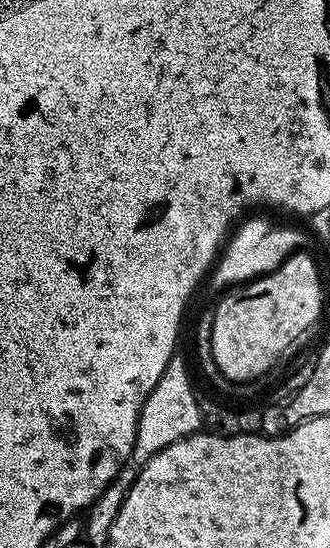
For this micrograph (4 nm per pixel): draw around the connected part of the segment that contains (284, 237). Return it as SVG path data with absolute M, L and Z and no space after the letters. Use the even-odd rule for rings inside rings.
M261 218L244 219L230 235L228 242L222 249L220 258L210 275L211 286L218 292L232 286L248 283L271 273L281 265L286 258L307 245L306 234L295 228L277 226Z

